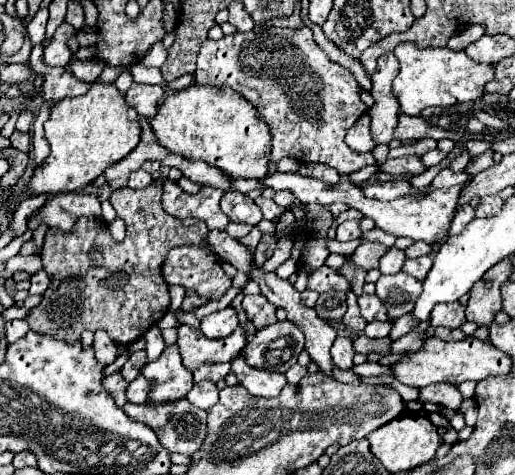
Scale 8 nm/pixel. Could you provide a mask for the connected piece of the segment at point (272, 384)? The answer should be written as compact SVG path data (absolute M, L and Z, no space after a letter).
M243 353L235 355L235 359L231 361L231 373L237 375L237 381L255 397L275 397L281 393L283 385L287 383L283 373L275 373L275 371L267 371L267 369L259 369L259 367L251 367Z

